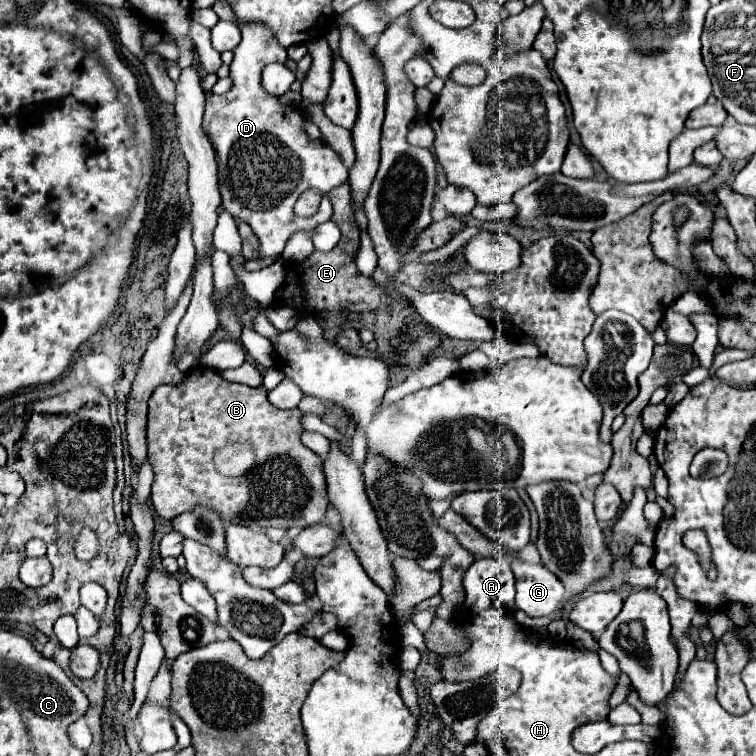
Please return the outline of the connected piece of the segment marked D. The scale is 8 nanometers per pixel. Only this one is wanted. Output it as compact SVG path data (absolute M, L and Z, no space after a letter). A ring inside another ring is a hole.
M243 23L241 25L243 41L235 49L235 59L231 63L233 73L233 89L225 95L211 95L207 99L205 117L203 117L203 129L215 149L215 159L219 165L219 191L223 197L223 207L227 213L231 213L235 219L245 221L253 233L261 241L259 253L263 257L269 255L281 255L281 249L285 249L289 237L297 231L313 231L317 225L325 223L333 215L333 207L329 201L329 191L341 183L347 181L349 171L345 169L341 157L323 141L313 141L303 123L305 115L301 113L301 107L297 105L283 105L279 97L269 95L261 85L261 71L269 63L285 63L287 61L287 49L277 43L273 37L273 31L263 23ZM307 189L317 189L321 193L321 205L317 215L309 219L301 219L293 213L293 205L299 199L299 195Z

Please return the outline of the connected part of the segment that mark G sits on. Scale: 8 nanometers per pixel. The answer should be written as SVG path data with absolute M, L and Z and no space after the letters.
M509 557L517 579L517 609L531 617L553 615L565 597L561 579L541 563L525 563L519 557Z

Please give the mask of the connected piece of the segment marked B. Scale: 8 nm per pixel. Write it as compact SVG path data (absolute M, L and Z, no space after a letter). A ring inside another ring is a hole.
M197 365L193 367L185 379L185 383L179 383L179 385L161 385L153 391L151 399L149 399L149 425L147 425L147 445L149 445L149 463L153 467L153 473L155 473L155 481L153 481L153 487L151 487L151 505L155 509L155 513L163 519L173 519L177 515L181 515L183 511L193 511L197 505L199 507L209 507L213 511L219 513L219 517L225 521L225 523L237 523L237 525L251 525L251 523L257 523L259 527L307 527L307 525L313 525L313 523L319 523L323 517L325 517L325 509L323 509L323 461L319 455L315 455L311 449L307 449L303 443L301 443L301 433L303 433L303 425L301 425L301 417L303 413L299 409L289 409L289 411L281 411L277 409L275 405L269 403L267 399L267 389L265 387L257 387L257 391L249 391L247 385L241 385L241 383L231 383L231 381L225 381L221 377L219 371L215 369L209 369L205 365ZM235 441L241 441L241 443L249 443L253 449L255 449L255 465L243 475L243 477L225 477L221 473L217 473L215 465L213 465L213 457L215 457L215 451L227 443L235 443Z

